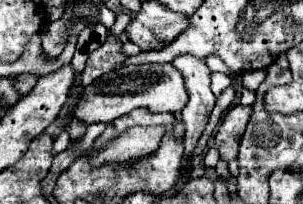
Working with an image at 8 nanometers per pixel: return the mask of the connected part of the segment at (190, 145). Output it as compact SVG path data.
M182 55L182 57L176 57L172 61L172 65L176 65L176 69L180 69L180 73L184 75L186 89L190 95L186 107L180 113L184 125L186 125L184 153L186 153L186 157L190 157L210 119L216 97L210 91L210 69L206 67L206 63L202 59L192 57L192 55Z

